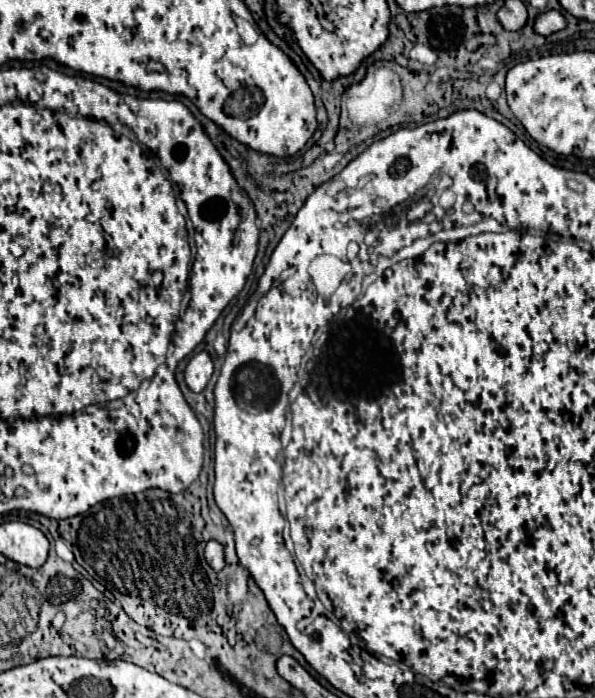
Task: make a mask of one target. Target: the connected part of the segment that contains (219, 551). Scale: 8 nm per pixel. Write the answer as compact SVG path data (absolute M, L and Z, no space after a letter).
M209 541L205 547L205 559L207 563L215 569L221 571L225 567L225 559L223 559L223 545L219 541Z

